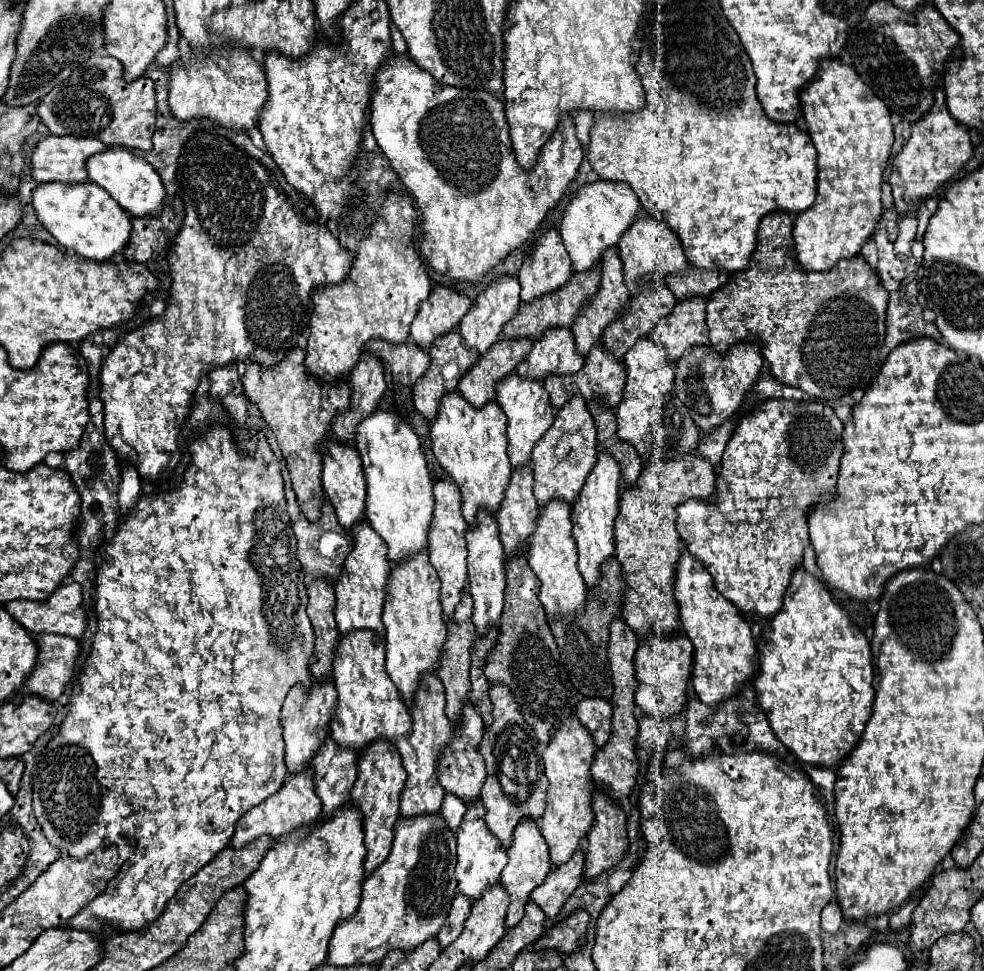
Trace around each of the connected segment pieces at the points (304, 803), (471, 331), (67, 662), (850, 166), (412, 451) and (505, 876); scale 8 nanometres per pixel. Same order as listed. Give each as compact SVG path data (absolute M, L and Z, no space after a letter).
M307 765L307 769L303 769L303 773L299 773L299 777L291 777L291 773L289 773L287 781L275 795L271 795L267 801L263 801L261 805L257 805L255 809L251 809L249 813L245 813L241 817L241 821L235 825L235 835L231 841L231 845L235 849L241 849L243 845L247 845L249 841L253 841L255 837L261 837L261 835L271 835L273 839L279 839L281 835L287 835L287 833L295 831L297 827L313 825L321 817L321 801L315 795L313 771L309 767L311 765Z
M499 277L493 283L489 283L485 287L485 291L481 291L477 295L477 299L471 305L471 313L467 313L467 317L463 317L463 321L459 321L459 333L463 337L463 343L467 347L477 349L479 353L485 353L499 337L501 337L501 327L503 323L507 323L509 319L513 319L513 315L519 309L519 291L521 285L517 281L517 277Z
M47 633L33 635L33 639L37 643L37 663L23 685L29 689L29 693L47 701L55 701L73 677L79 643L71 637Z
M823 59L817 73L817 83L799 91L799 103L803 121L811 135L811 141L817 149L817 197L815 203L797 215L793 225L793 239L797 259L807 271L827 271L837 265L839 259L851 259L859 255L861 245L873 235L877 219L883 213L881 205L881 185L883 171L889 161L893 145L893 125L889 119L889 109L871 93L871 89L859 79L851 65L845 65L841 59Z
M377 409L373 415L365 417L355 427L355 449L359 451L361 463L363 463L363 475L367 481L367 499L365 499L365 519L371 523L371 527L383 537L383 541L389 547L389 561L399 563L407 559L409 555L415 555L419 551L427 549L427 533L433 517L433 481L429 477L425 455L421 453L421 445L413 429L395 413Z
M525 817L523 821L519 821L519 825L515 827L515 837L511 841L511 847L507 849L509 855L509 863L505 865L503 873L501 873L501 885L507 889L507 893L511 895L511 905L507 909L507 927L517 925L523 919L523 909L529 901L529 893L541 885L547 877L547 873L551 871L551 859L549 859L549 851L547 851L547 843L543 841L543 835L537 829L537 823L531 821L531 817Z

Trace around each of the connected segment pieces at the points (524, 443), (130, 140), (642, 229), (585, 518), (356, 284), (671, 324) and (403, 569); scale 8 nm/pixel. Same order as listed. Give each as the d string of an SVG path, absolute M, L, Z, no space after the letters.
M509 373L499 383L497 403L507 415L507 453L509 453L513 467L531 463L531 451L533 451L535 441L539 441L541 435L555 421L555 411L549 403L549 395L543 387L543 381L527 381L525 377L519 377L517 373Z
M89 57L85 65L73 69L71 77L51 89L37 107L41 123L53 135L95 137L107 147L127 147L151 151L151 135L155 131L155 85L149 77L131 83L123 79L123 65L115 57Z
M641 211L637 215L631 229L627 229L627 233L623 233L623 237L619 239L619 257L623 261L625 285L627 285L629 293L633 293L633 295L639 293L637 277L649 275L653 271L661 271L661 273L669 275L675 271L685 271L689 267L677 233L665 221L659 221L659 217L649 217L645 211Z
M599 451L597 463L587 475L587 481L571 505L571 523L573 523L573 539L579 551L579 573L583 575L587 587L595 587L599 583L599 565L609 559L615 551L613 543L613 523L619 513L619 487L621 487L621 469L611 453Z
M385 191L385 199L381 205L379 219L371 225L369 235L361 239L357 245L357 257L353 261L353 267L349 275L339 285L319 287L313 289L311 301L313 301L313 317L311 317L311 335L307 345L307 359L305 365L309 373L325 383L345 381L347 373L353 365L357 365L359 355L363 351L363 345L373 339L385 339L389 343L403 343L409 337L409 325L417 315L419 303L427 299L431 291L431 279L423 267L423 259L417 251L417 213L411 205L411 199L407 191Z
M687 297L687 301L677 301L675 309L667 317L661 317L659 323L653 327L651 337L667 349L673 363L689 347L709 345L705 303L705 297Z
M419 553L419 557L411 557L407 565L393 565L391 581L387 583L387 601L383 607L383 625L385 625L385 639L387 639L387 673L409 707L419 687L419 675L423 671L435 671L439 667L439 659L443 651L441 647L447 639L447 625L439 601L439 585L441 585L439 577L435 573L435 567L429 563L427 553Z

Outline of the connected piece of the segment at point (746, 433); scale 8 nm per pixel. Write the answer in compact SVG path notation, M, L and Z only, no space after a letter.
M767 399L767 401L761 401L751 413L743 415L723 451L723 457L719 461L719 467L717 467L717 481L715 481L715 495L709 497L707 501L699 501L699 499L689 499L685 503L681 503L677 507L677 531L687 547L687 551L703 561L707 565L707 571L713 575L715 579L715 587L717 591L727 597L731 603L735 603L739 607L739 611L749 617L749 619L767 619L767 617L773 617L779 609L781 609L781 603L783 603L783 595L785 595L785 589L789 585L789 579L791 579L791 573L793 569L803 561L803 549L807 545L807 511L811 505L815 505L817 501L821 501L823 497L835 493L835 485L837 485L837 473L839 473L839 461L841 461L841 455L843 455L843 443L841 443L841 433L843 433L843 423L839 421L839 417L835 415L835 411L821 403L821 401L789 401L789 399Z

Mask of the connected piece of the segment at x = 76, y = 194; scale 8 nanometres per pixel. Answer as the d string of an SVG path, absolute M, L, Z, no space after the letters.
M93 181L85 183L39 183L33 191L33 209L41 225L67 249L91 261L109 261L129 241L131 219L117 201Z

